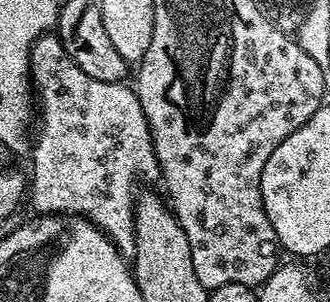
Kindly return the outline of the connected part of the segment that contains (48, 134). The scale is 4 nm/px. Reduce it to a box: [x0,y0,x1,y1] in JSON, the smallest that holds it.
[29,32,159,256]

